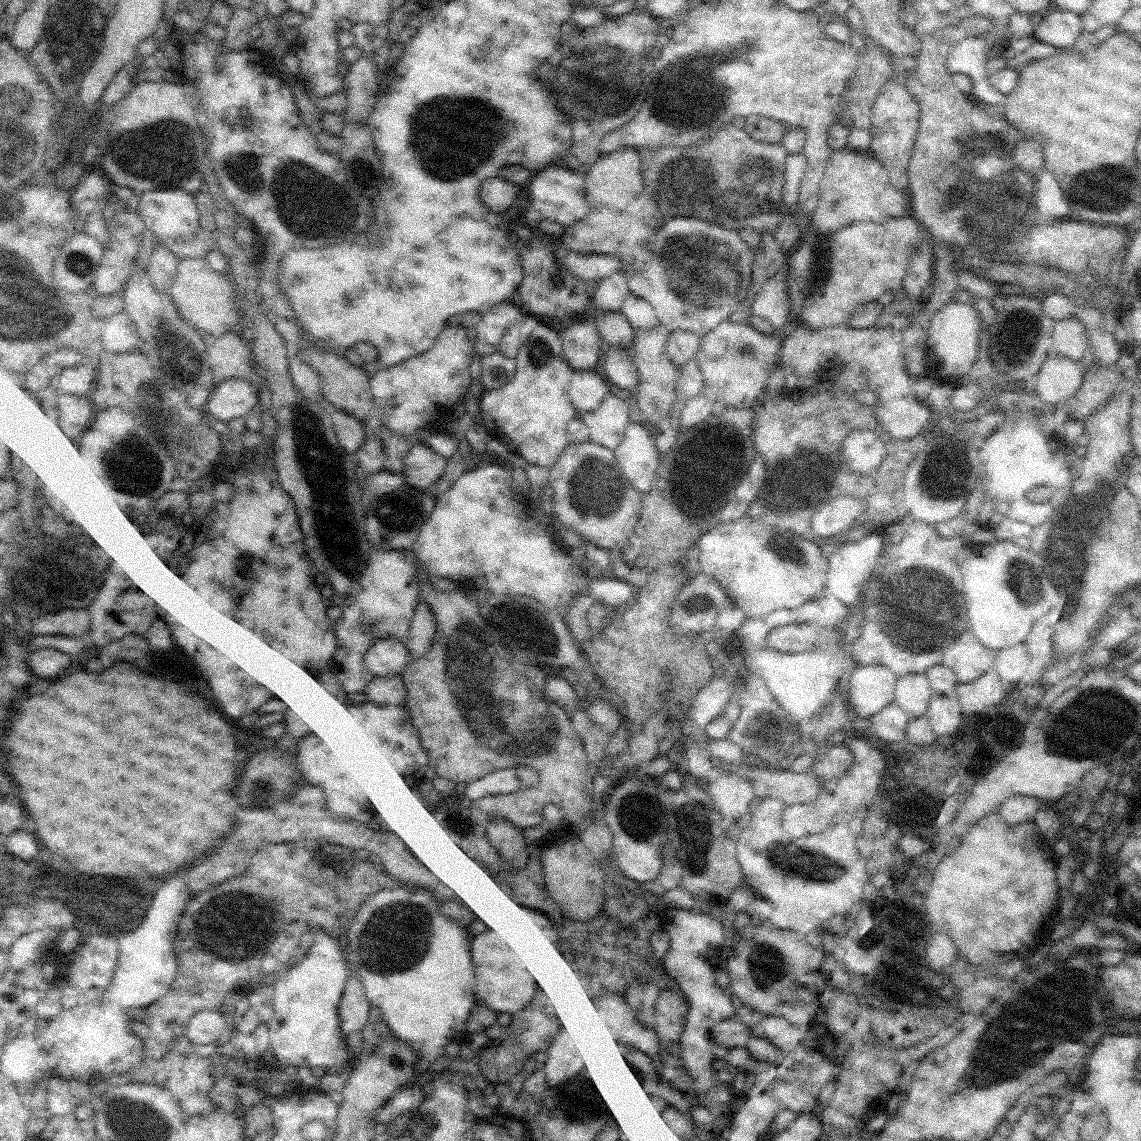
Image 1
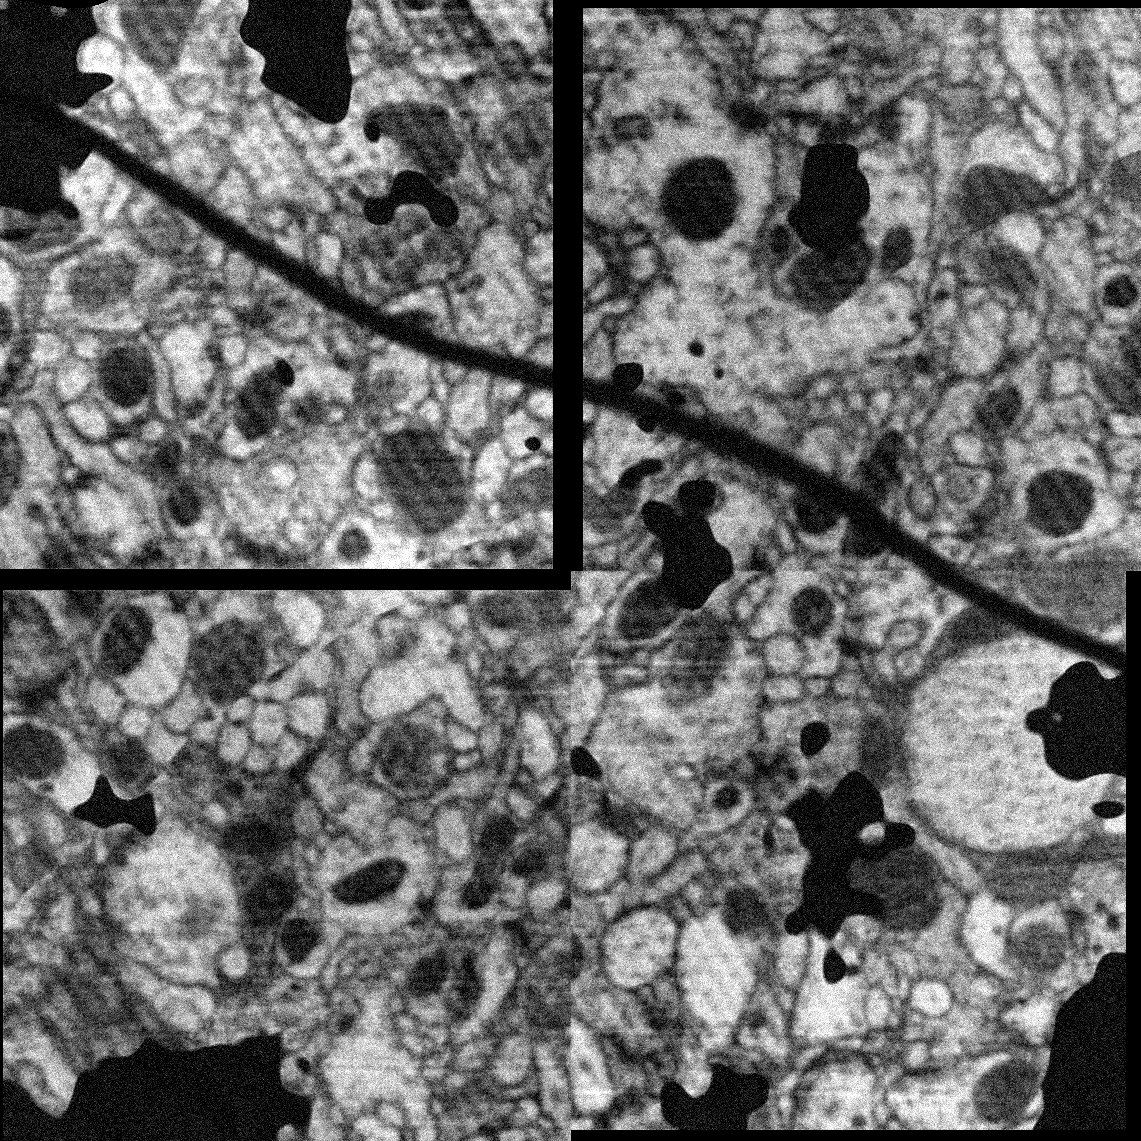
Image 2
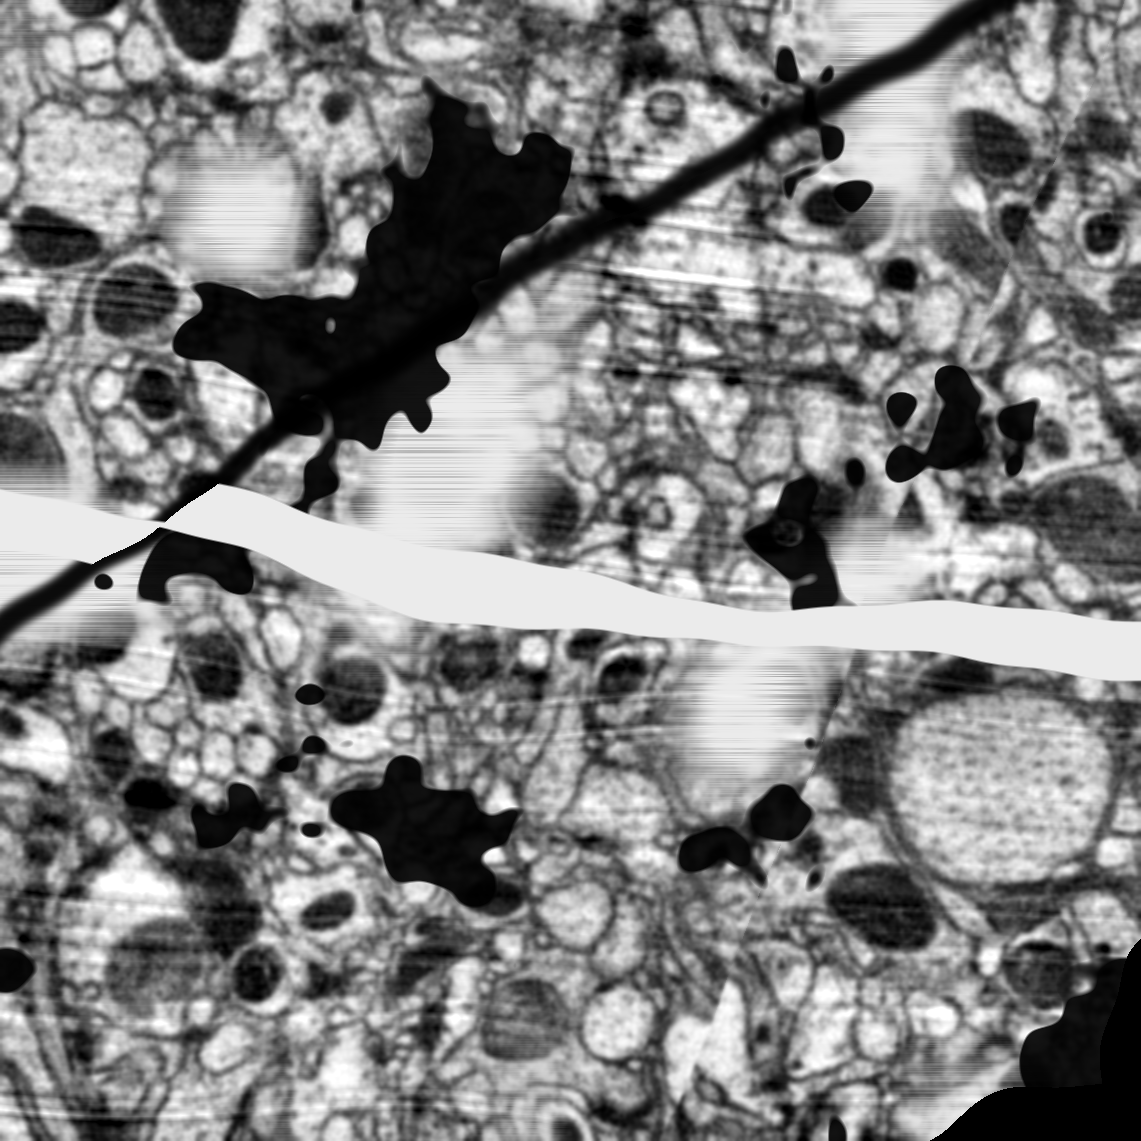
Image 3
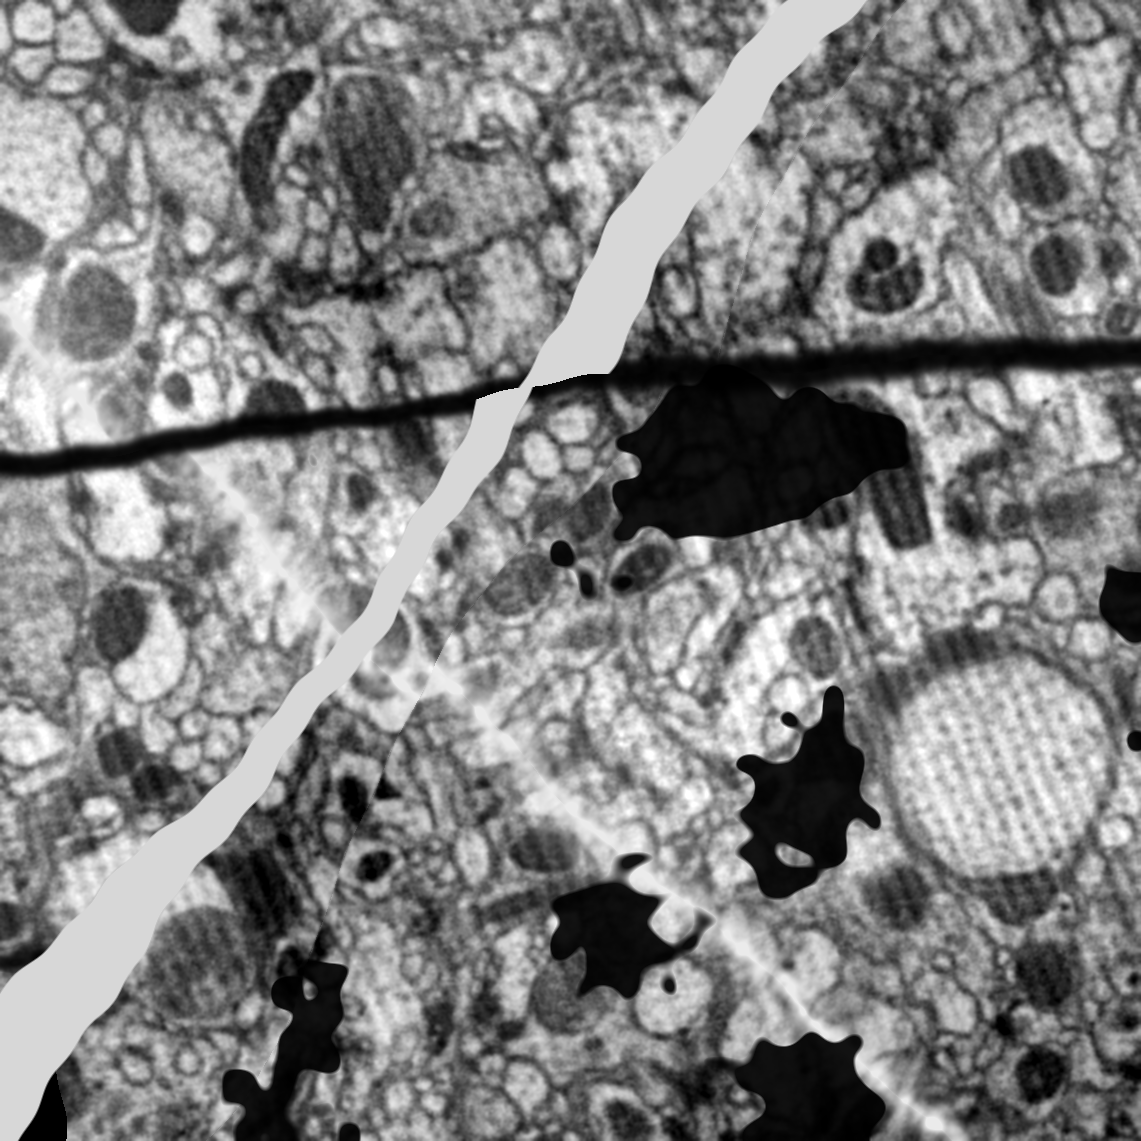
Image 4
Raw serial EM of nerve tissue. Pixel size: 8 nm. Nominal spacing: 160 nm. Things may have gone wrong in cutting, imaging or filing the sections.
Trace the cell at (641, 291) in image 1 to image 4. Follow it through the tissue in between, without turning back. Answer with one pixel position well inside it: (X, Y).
(403, 315)

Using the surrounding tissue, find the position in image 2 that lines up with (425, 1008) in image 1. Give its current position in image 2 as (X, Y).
(718, 979)

